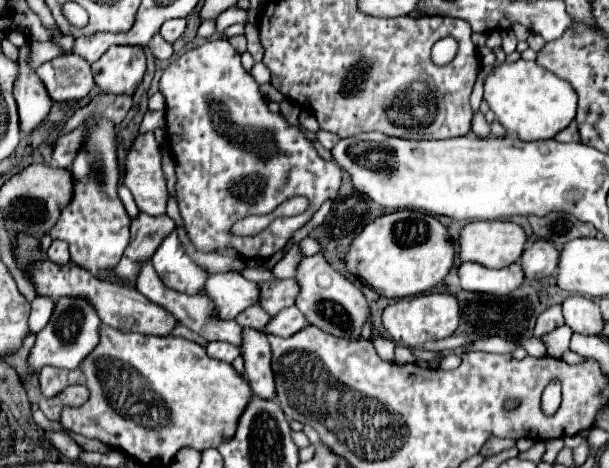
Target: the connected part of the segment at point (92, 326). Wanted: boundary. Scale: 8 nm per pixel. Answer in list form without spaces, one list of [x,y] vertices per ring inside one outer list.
[[[61,298],[55,304],[55,312],[49,320],[49,324],[37,334],[37,342],[31,348],[29,354],[29,370],[31,374],[39,374],[43,366],[55,366],[55,368],[77,368],[97,346],[99,342],[99,316],[95,316],[95,310],[85,300],[75,298]]]

